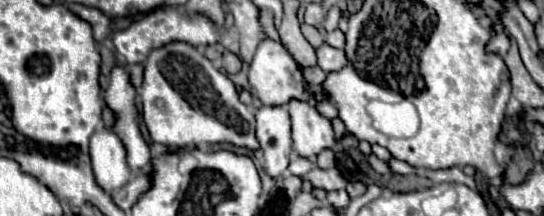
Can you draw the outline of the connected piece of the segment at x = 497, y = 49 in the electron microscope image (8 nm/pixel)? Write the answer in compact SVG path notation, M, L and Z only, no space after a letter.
M494 18L494 20L490 22L490 26L492 26L492 30L494 30L494 36L492 36L492 38L488 40L488 44L486 44L486 52L498 54L498 56L504 58L504 56L508 54L508 50L510 50L510 36L508 36L504 24L502 24L498 18Z

